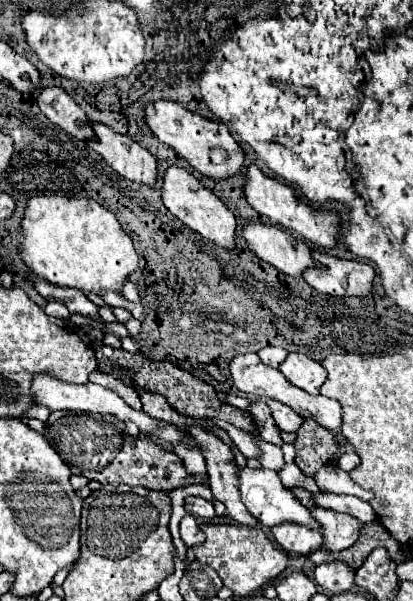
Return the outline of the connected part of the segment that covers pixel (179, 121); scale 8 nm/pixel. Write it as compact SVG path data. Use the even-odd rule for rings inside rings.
M157 99L157 101L145 105L145 123L161 143L171 147L181 157L185 157L189 161L189 165L205 177L211 177L211 179L219 181L219 179L227 179L227 177L243 171L243 161L245 161L243 149L235 143L229 129L225 125L217 123L217 121L209 121L209 119L197 115L197 113L191 113L185 107L181 107L179 103L173 103L173 101L167 101L167 99L165 101ZM213 145L217 145L217 147L221 147L229 153L229 163L213 165L209 161L209 149Z

